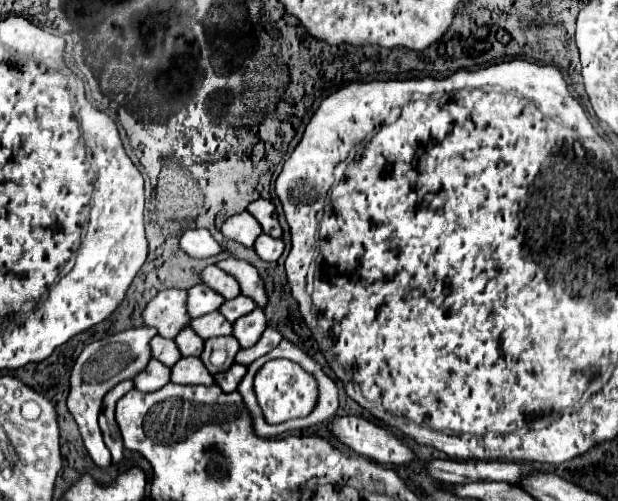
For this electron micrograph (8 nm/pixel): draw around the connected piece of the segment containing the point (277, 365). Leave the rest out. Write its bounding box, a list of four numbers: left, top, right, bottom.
[254,360,318,424]

